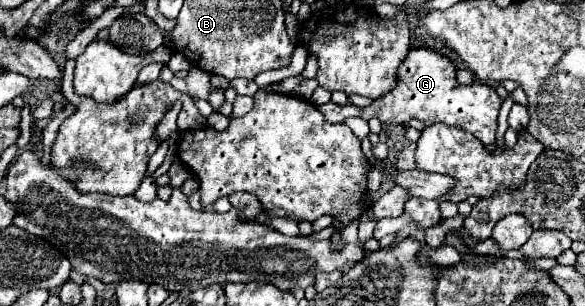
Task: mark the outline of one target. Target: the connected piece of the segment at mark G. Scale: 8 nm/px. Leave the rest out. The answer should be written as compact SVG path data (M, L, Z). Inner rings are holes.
M411 46L407 58L399 66L397 86L391 92L387 92L383 98L373 100L365 108L351 106L351 104L339 106L339 104L327 102L319 106L319 110L327 122L345 122L351 116L359 116L363 120L379 118L383 124L391 124L391 126L407 126L411 118L421 120L425 126L443 122L447 126L457 126L461 130L471 132L477 140L481 140L481 144L487 146L495 142L497 112L501 108L501 102L503 100L497 96L497 92L487 84L475 84L475 82L469 86L459 84L457 68L447 56L427 46Z

